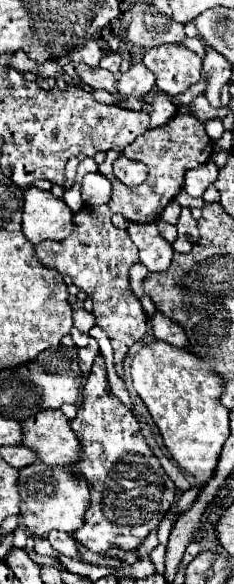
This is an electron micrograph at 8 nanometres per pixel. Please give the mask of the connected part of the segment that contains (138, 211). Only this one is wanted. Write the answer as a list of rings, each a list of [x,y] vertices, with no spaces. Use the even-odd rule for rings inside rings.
[[[179,105],[175,117],[169,119],[165,125],[155,127],[155,129],[147,129],[143,135],[139,135],[123,151],[119,151],[119,149],[107,151],[105,161],[99,165],[99,173],[109,177],[111,183],[113,183],[113,197],[111,197],[111,203],[109,203],[111,211],[121,213],[125,219],[135,221],[135,223],[159,221],[167,203],[173,201],[175,195],[181,191],[185,173],[193,167],[207,163],[211,159],[211,155],[213,155],[213,141],[209,139],[207,131],[205,131],[205,123],[193,115],[189,105]],[[119,155],[125,155],[125,157],[135,159],[135,161],[143,161],[149,167],[149,175],[147,175],[145,183],[131,189],[113,175],[111,165]]]

